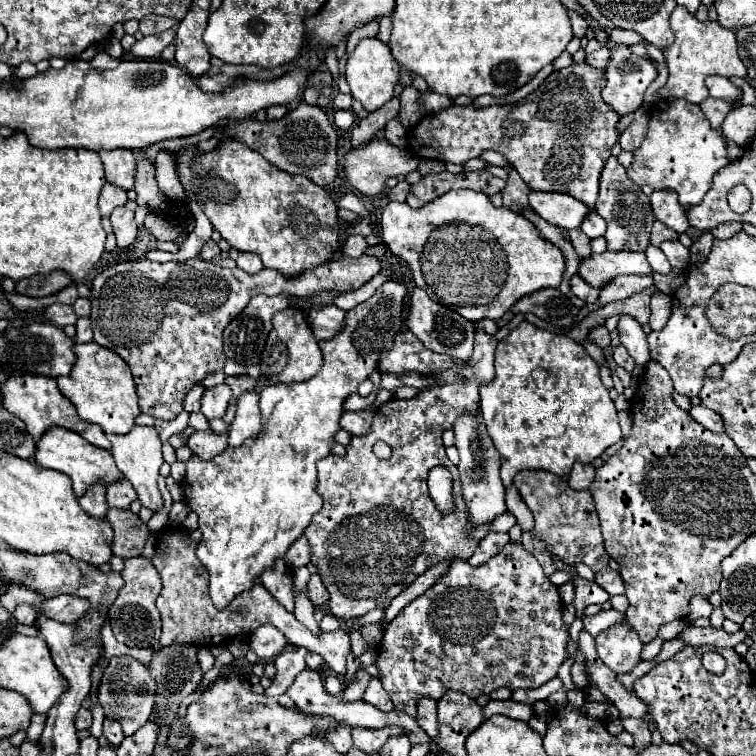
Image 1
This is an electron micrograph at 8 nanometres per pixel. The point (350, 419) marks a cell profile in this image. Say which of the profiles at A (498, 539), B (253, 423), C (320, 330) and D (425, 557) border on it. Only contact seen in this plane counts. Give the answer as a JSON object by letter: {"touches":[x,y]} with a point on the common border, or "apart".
{"A":"apart","B":"apart","C":"apart","D":{"touches":[369,428]}}

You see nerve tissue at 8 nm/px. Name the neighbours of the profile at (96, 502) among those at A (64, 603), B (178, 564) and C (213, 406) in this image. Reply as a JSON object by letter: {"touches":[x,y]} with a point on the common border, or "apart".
{"A":"apart","B":"apart","C":"apart"}

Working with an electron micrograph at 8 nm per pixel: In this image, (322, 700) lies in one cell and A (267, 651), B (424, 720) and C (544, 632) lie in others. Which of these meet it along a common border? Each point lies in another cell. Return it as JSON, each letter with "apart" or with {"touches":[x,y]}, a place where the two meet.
{"A":"apart","B":{"touches":[423,729]},"C":{"touches":[404,712]}}

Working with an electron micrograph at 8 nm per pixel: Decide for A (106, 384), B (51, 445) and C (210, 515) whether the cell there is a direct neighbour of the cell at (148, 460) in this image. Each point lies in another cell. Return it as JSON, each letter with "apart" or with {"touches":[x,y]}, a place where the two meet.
{"A":{"touches":[120,434]},"B":{"touches":[116,464]},"C":"apart"}

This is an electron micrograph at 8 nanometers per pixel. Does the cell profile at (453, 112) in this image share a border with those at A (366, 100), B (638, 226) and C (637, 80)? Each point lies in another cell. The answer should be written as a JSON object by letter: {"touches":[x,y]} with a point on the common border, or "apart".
{"A":"apart","B":{"touches":[599,180]},"C":{"touches":[602,96]}}

